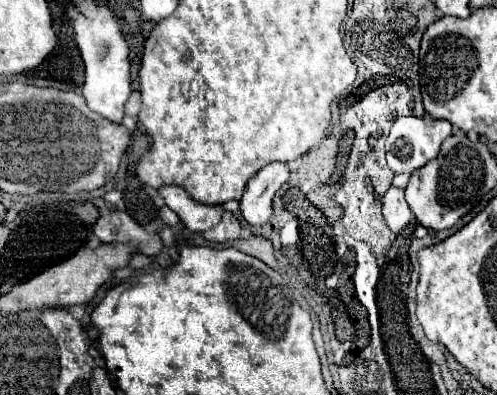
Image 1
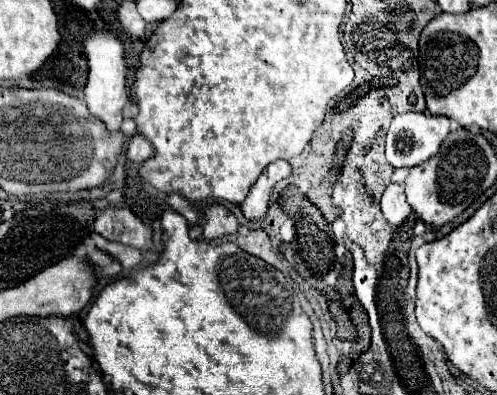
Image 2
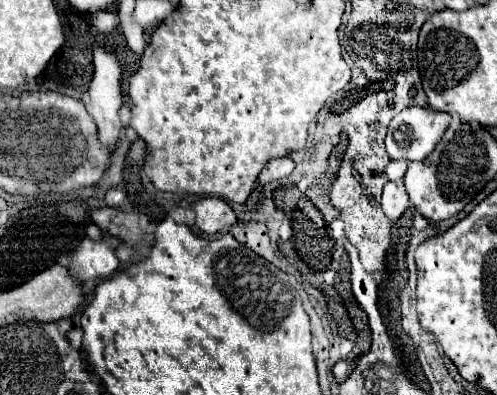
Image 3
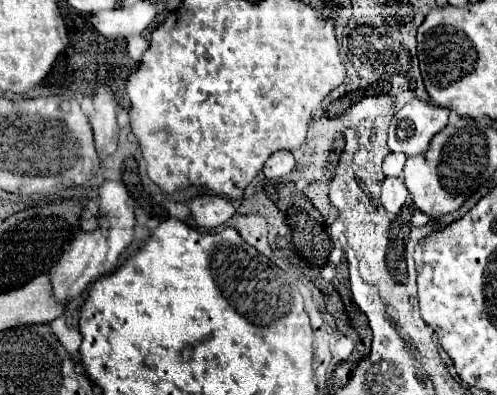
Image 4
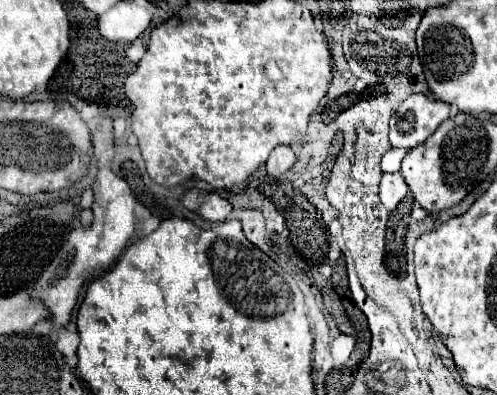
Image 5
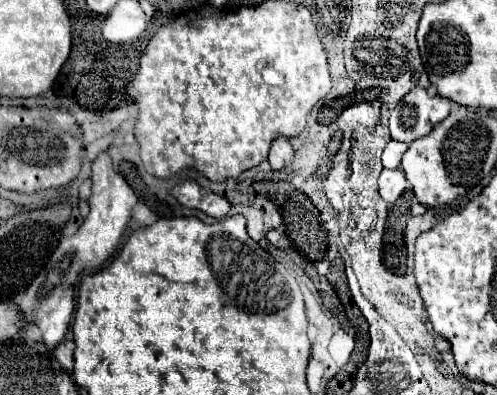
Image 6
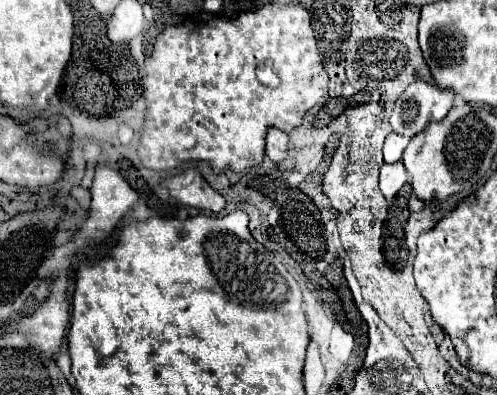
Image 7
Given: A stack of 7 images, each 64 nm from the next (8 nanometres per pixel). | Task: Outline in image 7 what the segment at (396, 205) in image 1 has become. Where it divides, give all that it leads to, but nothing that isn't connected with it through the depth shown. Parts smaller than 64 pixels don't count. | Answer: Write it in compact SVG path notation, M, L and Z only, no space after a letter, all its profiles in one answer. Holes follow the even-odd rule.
M402 162L394 164L382 164L380 168L380 190L386 198L394 198L396 192L406 184L408 174Z

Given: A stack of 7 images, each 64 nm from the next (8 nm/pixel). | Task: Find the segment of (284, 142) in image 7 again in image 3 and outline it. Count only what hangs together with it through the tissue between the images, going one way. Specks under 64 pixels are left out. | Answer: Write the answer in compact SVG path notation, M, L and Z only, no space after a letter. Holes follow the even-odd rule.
M272 158L270 162L266 162L266 166L260 172L260 184L284 178L292 170L294 170L294 160L292 158Z

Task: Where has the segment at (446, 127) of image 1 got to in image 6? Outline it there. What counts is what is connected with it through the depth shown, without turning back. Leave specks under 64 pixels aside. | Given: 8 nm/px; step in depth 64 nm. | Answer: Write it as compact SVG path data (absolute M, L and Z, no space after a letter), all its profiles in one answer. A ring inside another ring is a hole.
M412 88L390 114L390 134L394 140L412 142L426 136L436 122L442 122L450 110L452 100L430 94L426 88Z

